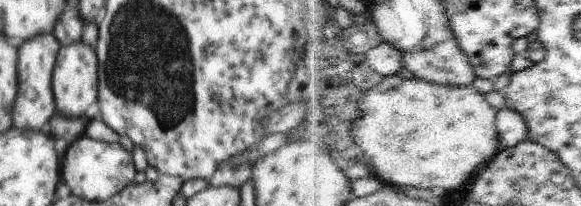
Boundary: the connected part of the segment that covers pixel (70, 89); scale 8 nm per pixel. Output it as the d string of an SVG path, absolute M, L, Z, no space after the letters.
M83 41L73 42L69 46L60 46L51 81L56 113L65 118L85 117L89 107L98 102L99 74L98 60L94 48L87 46Z

